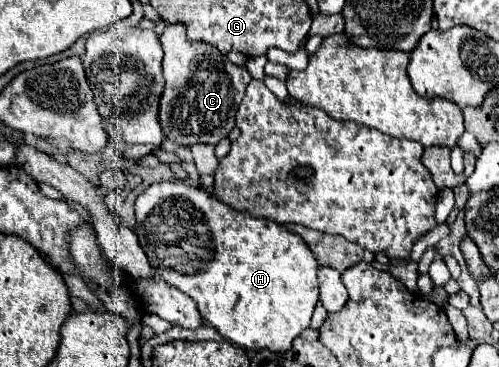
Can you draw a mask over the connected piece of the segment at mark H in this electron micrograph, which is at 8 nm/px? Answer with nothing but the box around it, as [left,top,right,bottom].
[135,181,319,351]

